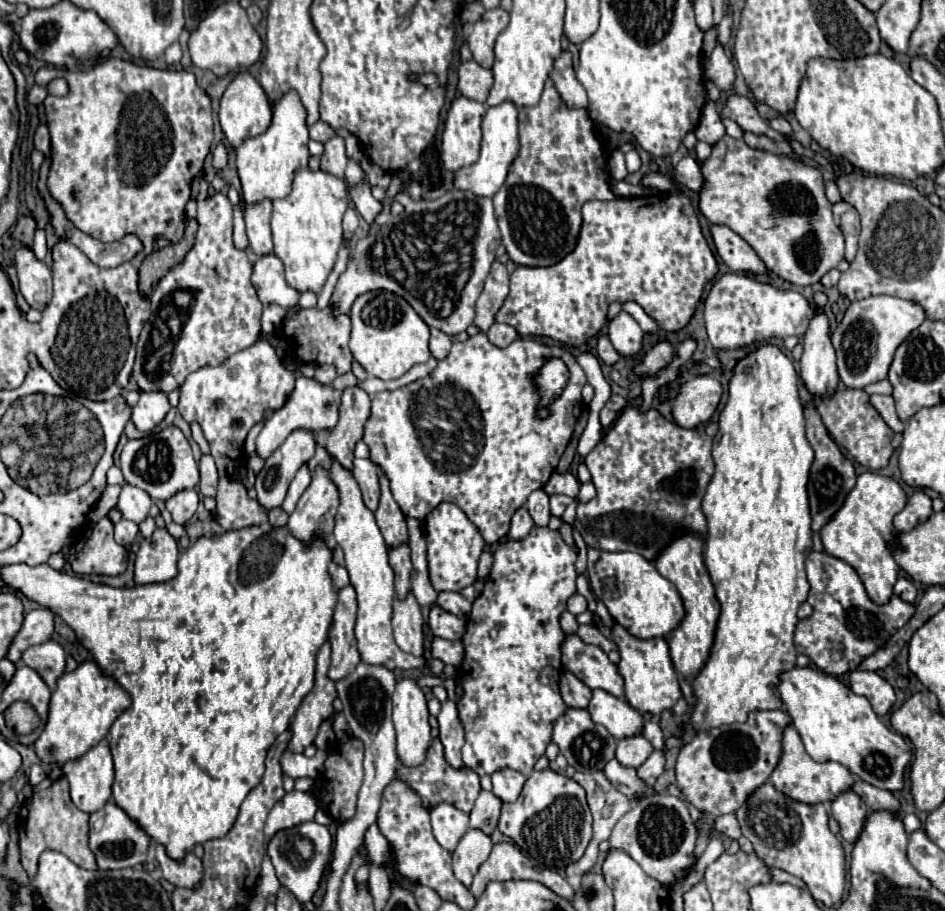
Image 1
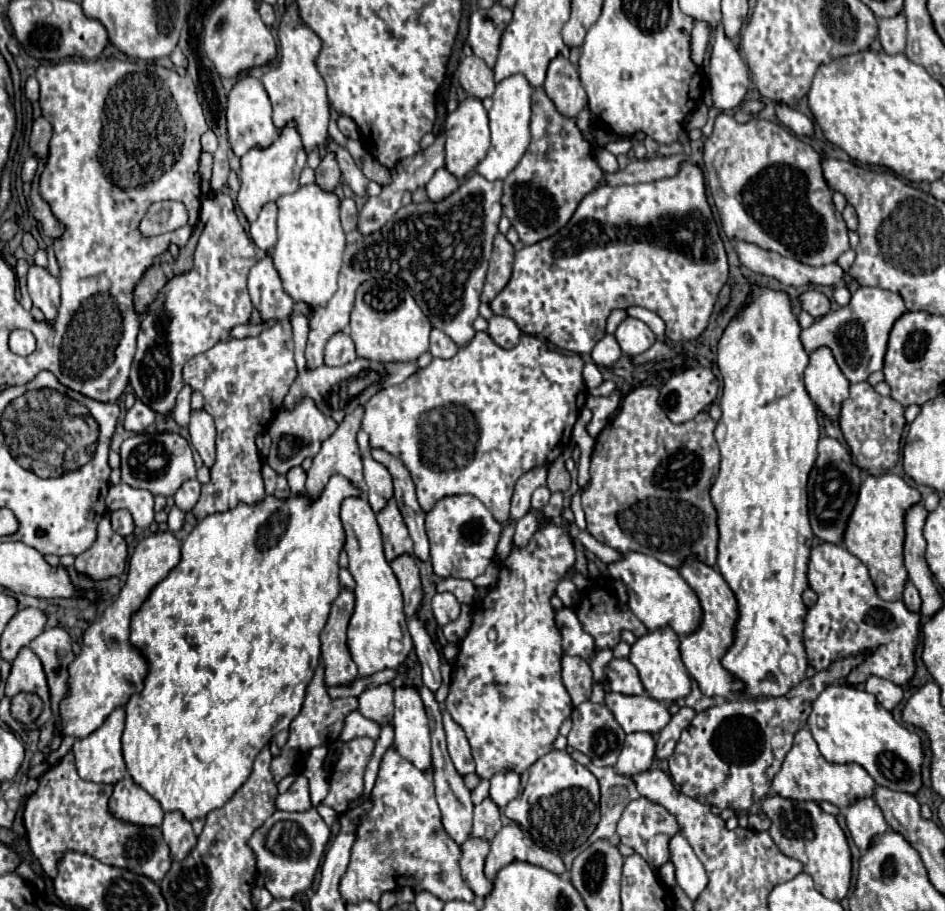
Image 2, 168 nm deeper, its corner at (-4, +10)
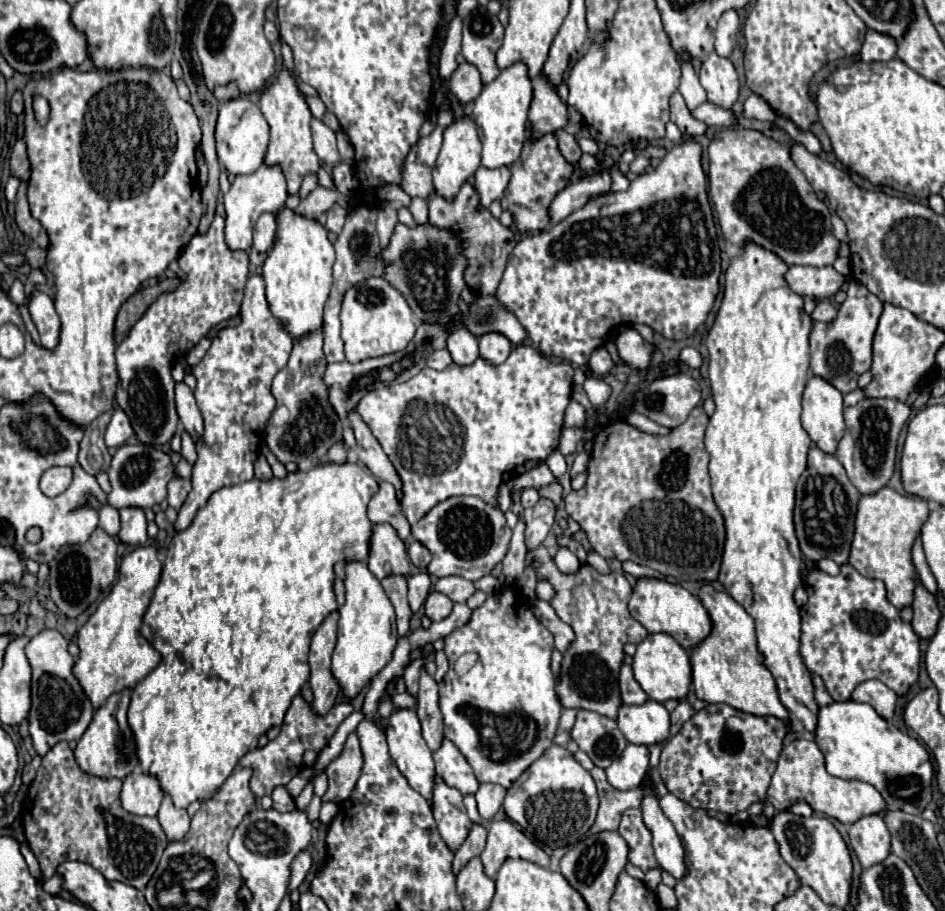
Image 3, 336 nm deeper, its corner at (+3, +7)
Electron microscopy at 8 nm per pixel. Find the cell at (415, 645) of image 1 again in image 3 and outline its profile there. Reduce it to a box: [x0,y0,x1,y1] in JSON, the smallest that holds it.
[416,670,444,752]

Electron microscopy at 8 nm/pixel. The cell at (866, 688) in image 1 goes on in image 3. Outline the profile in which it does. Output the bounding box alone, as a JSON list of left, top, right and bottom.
[852,680,896,720]

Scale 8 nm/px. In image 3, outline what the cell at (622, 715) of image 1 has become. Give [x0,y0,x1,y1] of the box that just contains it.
[618,700,670,744]

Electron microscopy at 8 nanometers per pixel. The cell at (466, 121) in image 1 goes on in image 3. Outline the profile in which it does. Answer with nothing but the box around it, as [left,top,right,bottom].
[434,116,482,200]

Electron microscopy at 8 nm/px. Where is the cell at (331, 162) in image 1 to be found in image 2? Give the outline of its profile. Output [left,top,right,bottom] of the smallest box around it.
[315,153,341,189]

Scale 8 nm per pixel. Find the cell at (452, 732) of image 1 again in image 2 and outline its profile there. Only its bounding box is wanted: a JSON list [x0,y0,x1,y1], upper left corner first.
[443,709,475,775]

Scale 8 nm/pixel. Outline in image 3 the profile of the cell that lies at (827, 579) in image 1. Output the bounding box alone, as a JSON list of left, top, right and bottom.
[800,564,920,702]

